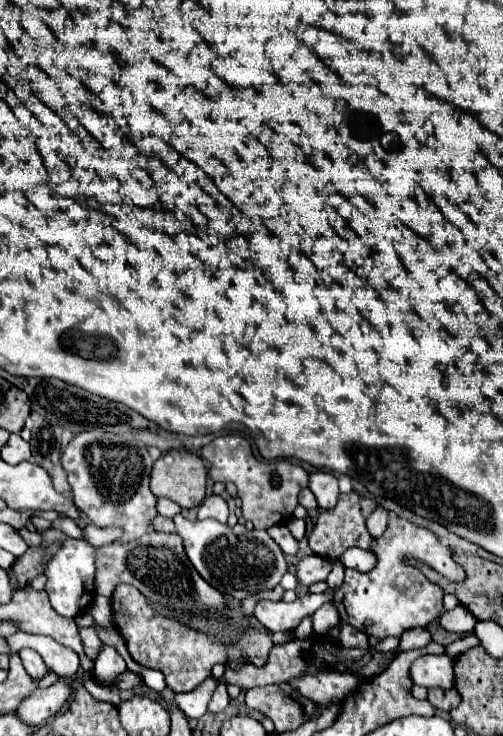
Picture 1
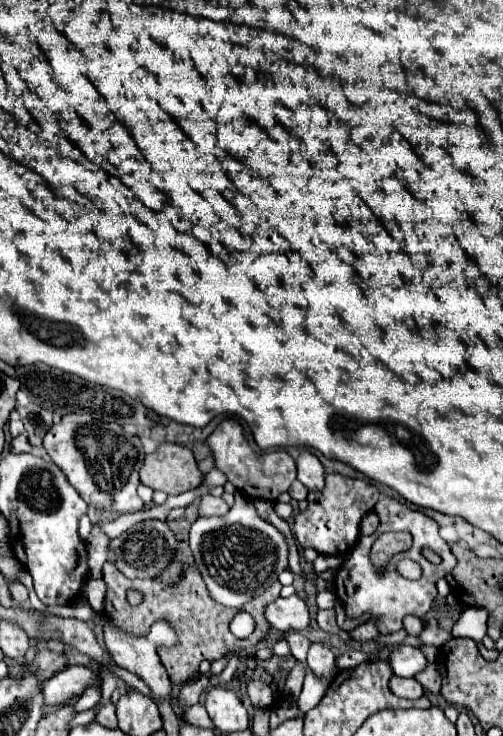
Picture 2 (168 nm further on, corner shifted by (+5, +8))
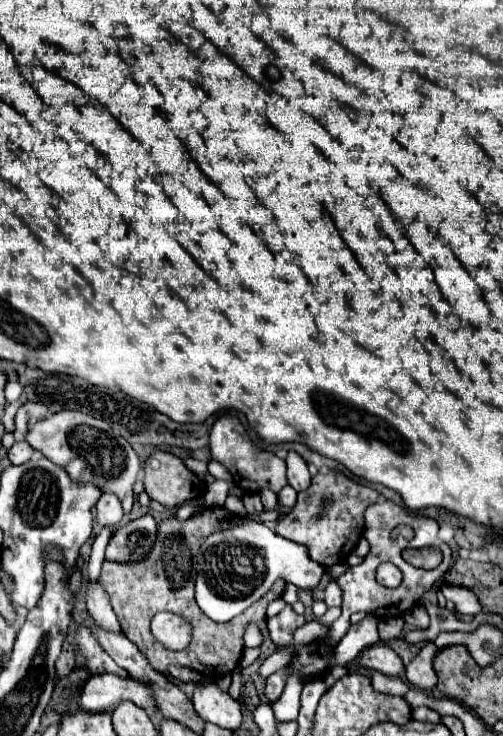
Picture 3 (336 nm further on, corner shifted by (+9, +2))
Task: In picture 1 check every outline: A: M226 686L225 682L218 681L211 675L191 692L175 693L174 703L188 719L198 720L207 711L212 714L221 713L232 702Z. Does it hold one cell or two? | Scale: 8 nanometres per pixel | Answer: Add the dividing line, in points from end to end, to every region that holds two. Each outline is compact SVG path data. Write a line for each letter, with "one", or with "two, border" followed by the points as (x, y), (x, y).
A: two, border (219, 681), (207, 703), (207, 710)

